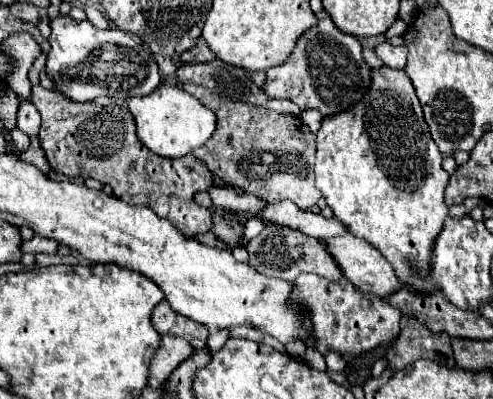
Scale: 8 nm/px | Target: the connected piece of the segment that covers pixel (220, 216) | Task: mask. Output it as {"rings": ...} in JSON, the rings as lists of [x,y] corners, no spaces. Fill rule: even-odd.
{"rings":[[[212,206],[210,212],[212,212],[212,216],[210,216],[212,218],[212,228],[210,228],[212,234],[218,240],[222,240],[228,250],[234,250],[234,248],[242,246],[240,236],[244,232],[244,226],[240,226],[240,222],[232,222],[232,212],[234,210]]]}

